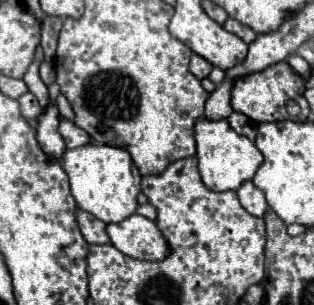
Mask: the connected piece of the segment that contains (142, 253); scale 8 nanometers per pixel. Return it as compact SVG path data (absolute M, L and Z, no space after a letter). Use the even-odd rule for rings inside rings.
M132 214L118 224L106 224L106 234L122 254L132 258L162 260L168 254L168 244L158 226L140 214Z

